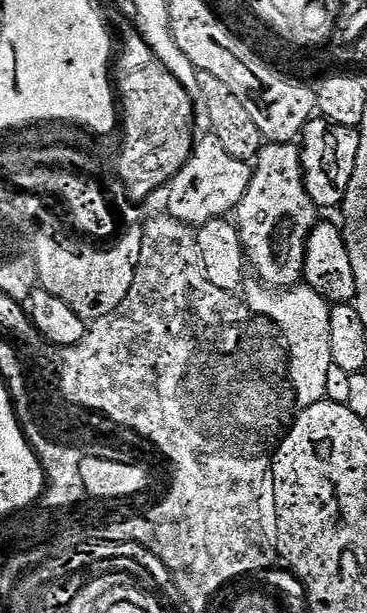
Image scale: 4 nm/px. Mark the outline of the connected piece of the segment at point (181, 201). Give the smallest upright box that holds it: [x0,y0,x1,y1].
[168,134,252,226]

